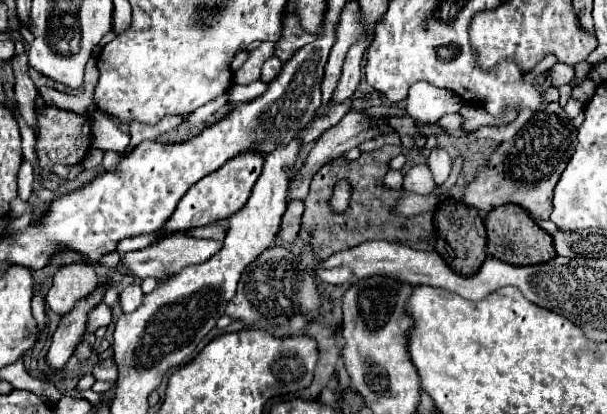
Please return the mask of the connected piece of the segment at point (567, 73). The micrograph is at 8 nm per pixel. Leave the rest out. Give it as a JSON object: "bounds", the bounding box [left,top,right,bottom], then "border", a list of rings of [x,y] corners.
{"bounds":[551,64,573,88],"border":[[[555,64],[551,68],[551,82],[553,82],[555,88],[561,86],[561,84],[569,84],[571,78],[573,78],[573,68],[569,68],[565,64]]]}

